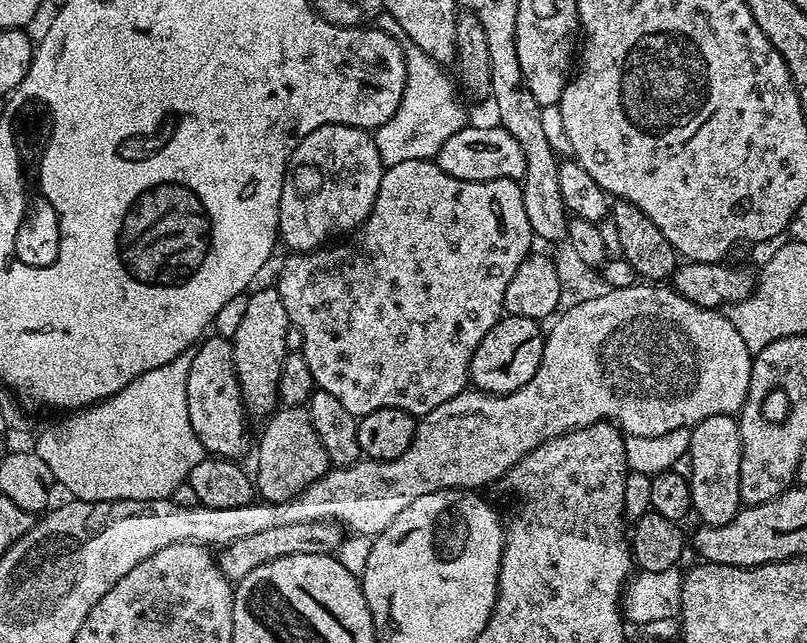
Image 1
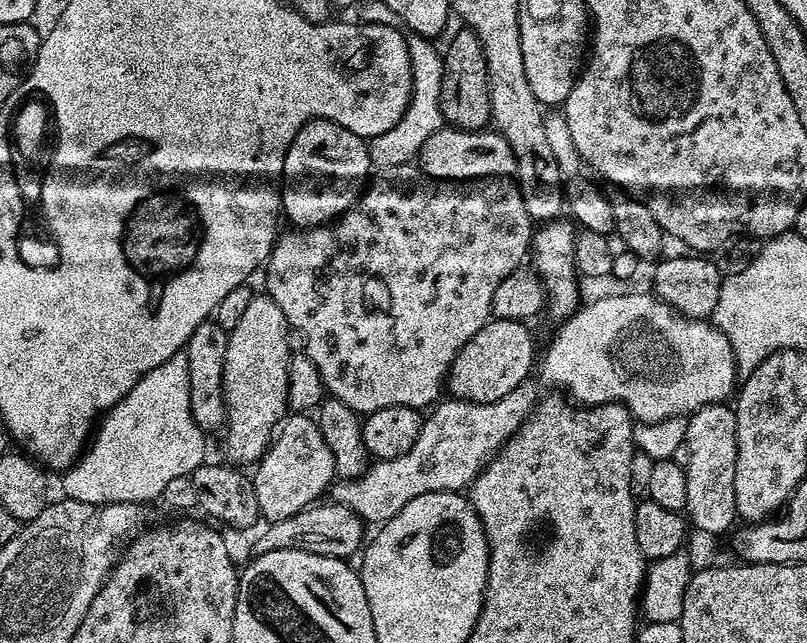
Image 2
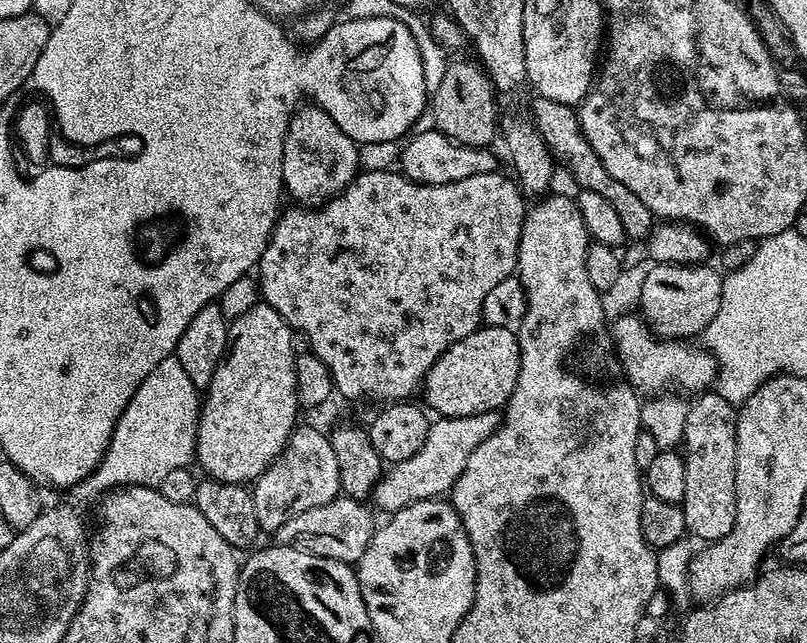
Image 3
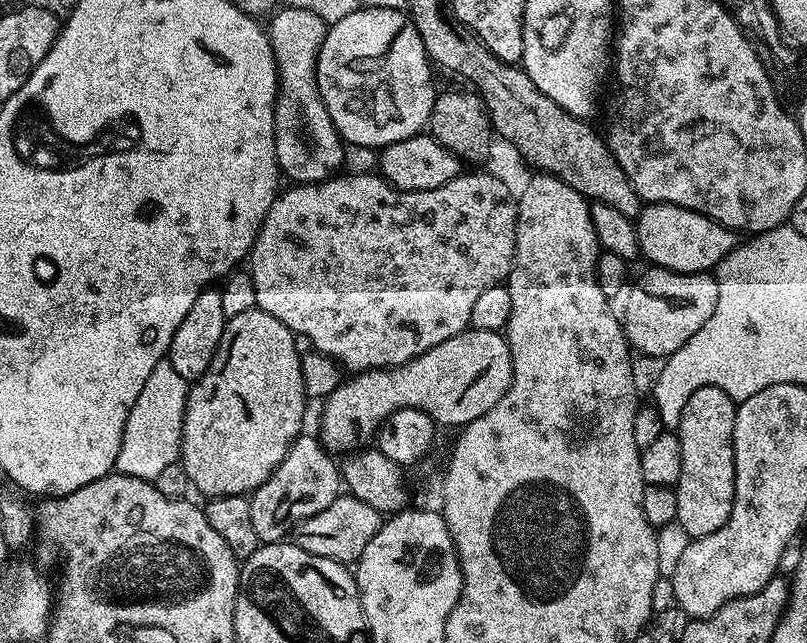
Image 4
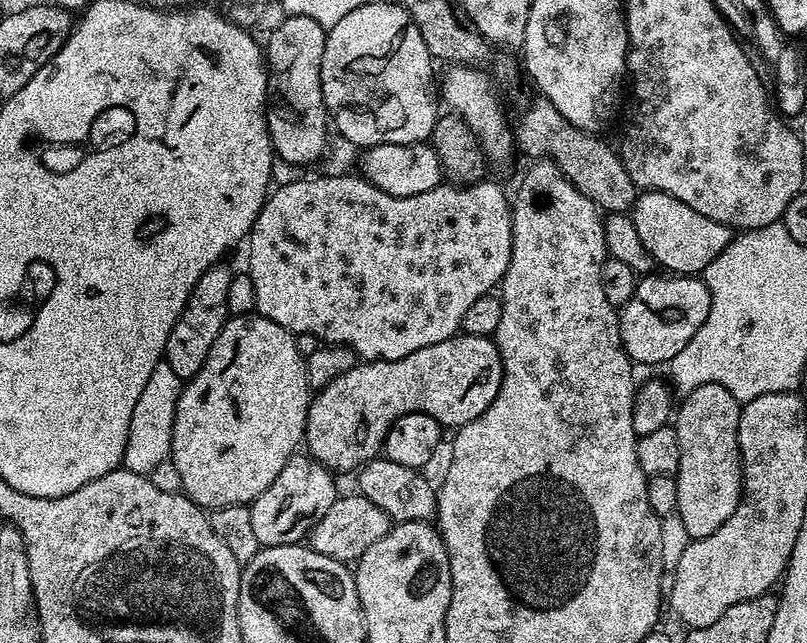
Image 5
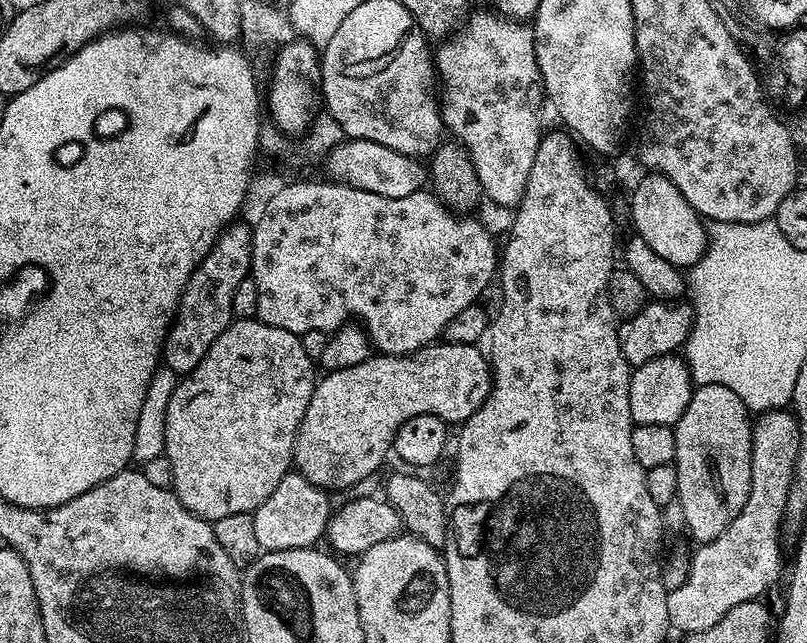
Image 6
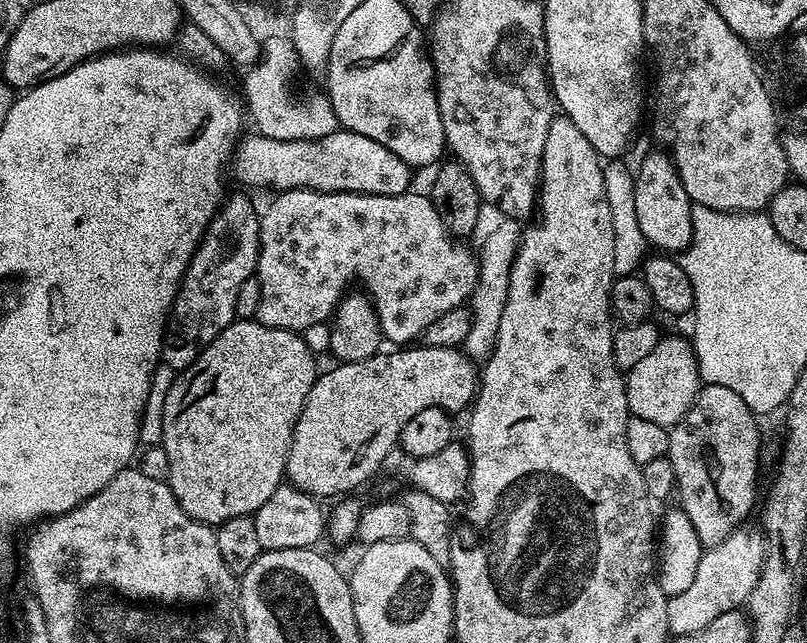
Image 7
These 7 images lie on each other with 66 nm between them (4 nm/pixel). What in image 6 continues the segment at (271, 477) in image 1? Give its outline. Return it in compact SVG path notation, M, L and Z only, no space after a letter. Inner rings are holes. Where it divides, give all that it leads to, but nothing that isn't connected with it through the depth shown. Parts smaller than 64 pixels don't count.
M289 470L282 482L274 486L274 494L270 494L270 498L266 498L266 502L262 502L262 506L258 506L252 513L254 530L261 550L277 552L319 545L328 530L328 496L329 493L325 489L309 482L301 472Z

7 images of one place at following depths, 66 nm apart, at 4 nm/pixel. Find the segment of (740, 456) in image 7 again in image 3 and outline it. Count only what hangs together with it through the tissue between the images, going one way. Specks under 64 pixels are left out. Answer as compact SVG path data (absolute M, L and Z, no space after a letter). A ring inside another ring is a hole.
M705 390L695 397L693 404L687 405L684 413L684 439L682 441L682 455L684 465L686 466L686 494L682 501L682 507L686 514L686 526L691 535L696 535L700 542L711 542L722 539L726 534L730 534L730 530L734 526L734 518L736 517L736 417L738 415L737 405L726 402L726 398L722 398L720 393L715 390Z

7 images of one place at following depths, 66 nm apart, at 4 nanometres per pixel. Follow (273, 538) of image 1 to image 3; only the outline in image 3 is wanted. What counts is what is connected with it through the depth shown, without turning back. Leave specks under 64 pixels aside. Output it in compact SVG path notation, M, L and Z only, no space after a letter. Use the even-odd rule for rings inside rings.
M341 494L326 502L326 506L314 506L314 510L306 510L290 518L286 526L278 526L274 534L275 543L282 548L297 548L315 556L355 565L362 554L366 554L366 546L370 546L370 538L378 527L378 520L372 517L373 509L368 509L368 506L367 503Z

